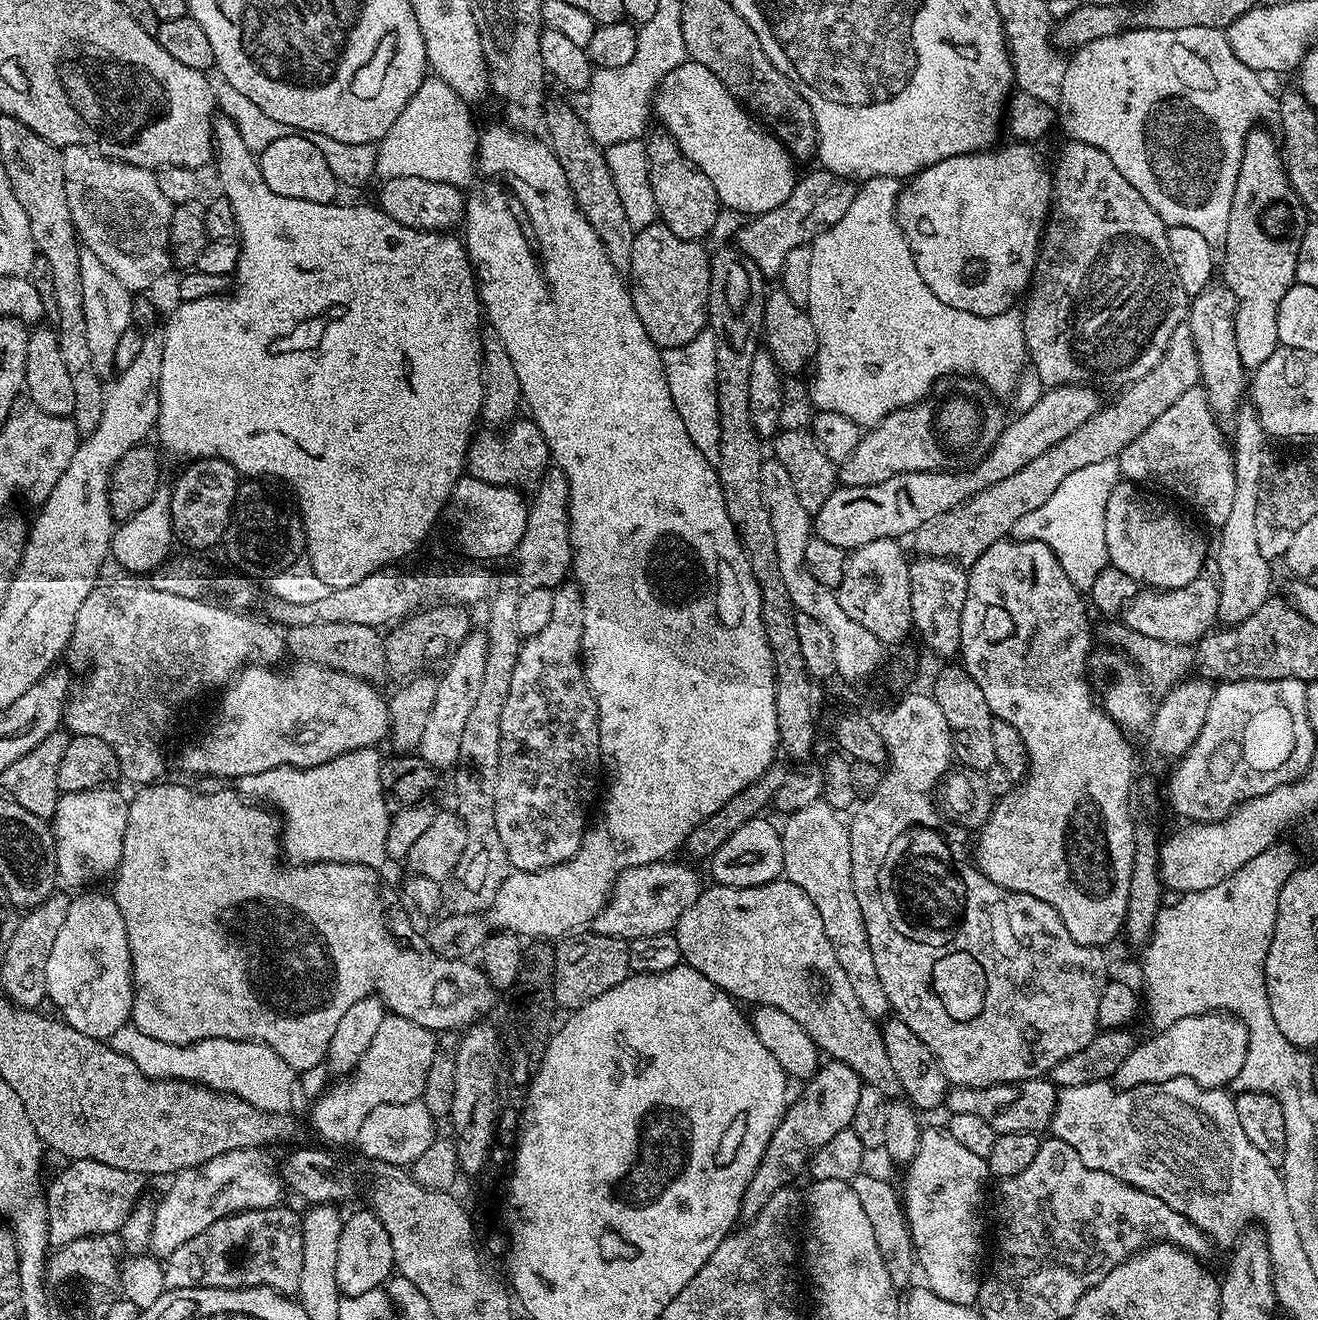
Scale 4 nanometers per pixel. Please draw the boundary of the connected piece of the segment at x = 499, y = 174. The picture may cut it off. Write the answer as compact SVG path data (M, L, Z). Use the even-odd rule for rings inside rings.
M499 123L490 125L485 132L483 129L478 136L478 179L471 189L472 196L470 192L466 200L462 239L476 273L483 315L487 323L488 320L492 323L489 324L491 331L495 332L498 338L502 338L506 354L510 354L511 360L514 361L514 371L518 373L523 403L532 411L531 419L545 436L555 467L563 470L570 486L568 525L572 540L572 572L575 583L579 584L584 592L586 606L580 650L584 662L584 676L588 680L589 690L596 696L600 715L600 759L606 773L606 784L608 780L608 793L605 796L603 793L602 796L604 813L601 814L600 821L597 824L595 821L585 831L580 849L565 864L543 868L540 872L509 871L506 882L498 886L498 894L494 894L494 902L487 912L475 916L444 914L439 917L441 920L437 924L435 921L429 927L426 933L429 946L447 960L468 960L475 957L481 944L488 939L490 930L513 932L521 938L545 936L545 941L552 942L557 938L567 937L573 930L583 929L580 928L583 924L584 927L591 925L596 915L603 910L604 903L621 872L634 866L667 861L671 852L676 852L679 848L681 851L688 843L688 836L703 820L710 819L715 812L722 810L722 806L726 806L726 802L730 802L734 794L746 790L750 782L757 780L774 763L780 748L778 710L774 706L776 671L770 642L766 638L762 622L762 594L750 570L750 562L740 536L736 533L734 522L726 510L720 476L716 473L713 461L700 452L698 446L692 444L690 434L686 430L686 422L682 422L674 406L670 386L666 382L661 349L657 348L650 334L646 334L646 326L642 326L634 310L629 285L614 266L614 262L610 262L604 244L598 234L594 234L594 226L590 226L586 214L578 206L570 182L566 178L566 170L562 170L555 152L543 139L535 140L535 135L521 134L507 123Z

